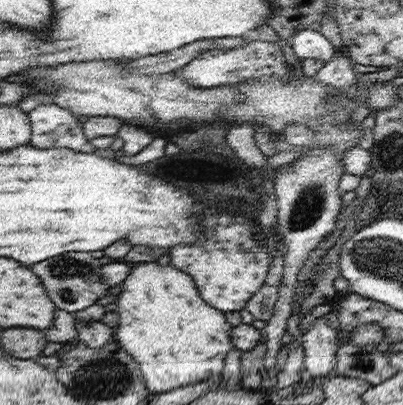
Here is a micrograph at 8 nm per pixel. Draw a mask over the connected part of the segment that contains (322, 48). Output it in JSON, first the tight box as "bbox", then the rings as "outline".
{"bbox":[289,27,337,64],"outline":[[[308,27],[303,30],[295,29],[289,43],[300,61],[306,58],[315,58],[323,60],[325,64],[337,50],[320,31],[314,31]]]}

